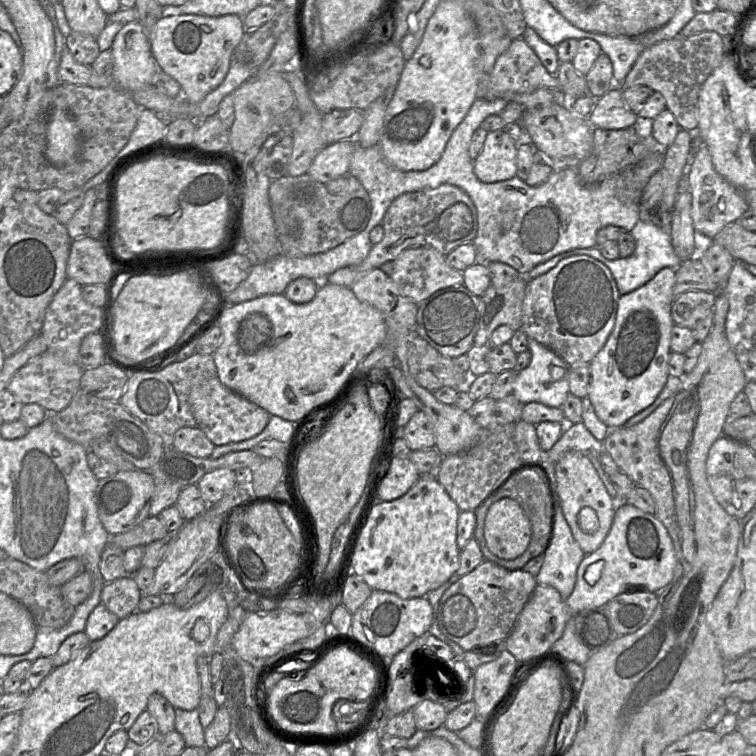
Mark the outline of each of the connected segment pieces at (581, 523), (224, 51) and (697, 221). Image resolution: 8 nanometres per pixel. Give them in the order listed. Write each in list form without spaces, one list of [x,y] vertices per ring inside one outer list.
[[[565,452],[554,466],[557,496],[574,539],[588,555],[596,551],[613,523],[616,502],[608,494],[591,461],[581,452]]]
[[[236,14],[162,16],[150,32],[151,52],[159,69],[180,84],[181,96],[190,103],[199,103],[223,82],[231,55],[244,33],[242,17]]]
[[[706,145],[695,149],[686,171],[687,188],[691,192],[691,217],[694,229],[713,239],[727,224],[736,222],[748,210],[743,195],[715,170]]]

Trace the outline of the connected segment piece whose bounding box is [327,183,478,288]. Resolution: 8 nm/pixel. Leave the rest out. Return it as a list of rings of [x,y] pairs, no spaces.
[[[444,183],[437,188],[421,189],[398,196],[386,211],[382,226],[384,228],[384,237],[378,244],[372,245],[366,259],[358,265],[336,270],[327,277],[327,283],[350,288],[357,279],[361,278],[367,272],[379,268],[385,262],[394,261],[406,249],[430,246],[446,256],[456,247],[473,242],[478,230],[477,210],[472,199],[464,190],[457,186]]]

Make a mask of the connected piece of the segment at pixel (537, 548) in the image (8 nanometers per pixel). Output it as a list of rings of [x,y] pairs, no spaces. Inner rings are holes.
[[[533,468],[526,469],[517,473],[516,475],[511,477],[504,486],[499,489],[496,488],[495,490],[493,490],[493,492],[474,510],[474,512],[476,515],[474,538],[477,540],[486,560],[495,562],[504,568],[507,567],[512,569],[520,569],[523,568],[531,559],[537,557],[539,554],[542,553],[550,531],[552,510],[547,485],[540,470]],[[502,498],[512,498],[516,500],[524,510],[531,523],[532,535],[529,546],[521,556],[514,560],[503,560],[494,555],[487,547],[484,537],[484,522],[488,509],[494,502]]]

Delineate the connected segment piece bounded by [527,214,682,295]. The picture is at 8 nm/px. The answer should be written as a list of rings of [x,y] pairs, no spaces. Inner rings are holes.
[[[653,214],[639,219],[630,231],[631,235],[635,239],[635,251],[626,258],[619,257],[615,260],[608,260],[601,254],[600,248],[597,245],[591,248],[572,249],[560,253],[556,256],[553,256],[546,262],[540,263],[535,266],[532,270],[528,272],[527,279],[533,279],[539,275],[548,272],[550,269],[555,267],[559,261],[564,258],[578,254],[585,254],[604,263],[609,268],[616,281],[616,285],[620,295],[632,292],[647,283],[662,268],[677,268],[682,262],[682,260],[675,253],[674,248],[672,246],[669,226],[667,226],[663,222],[664,217],[653,216]]]

